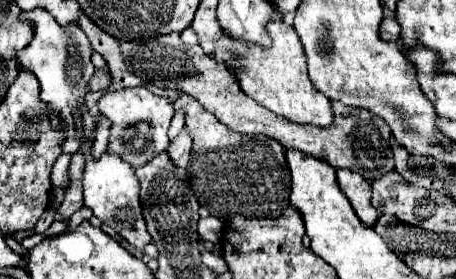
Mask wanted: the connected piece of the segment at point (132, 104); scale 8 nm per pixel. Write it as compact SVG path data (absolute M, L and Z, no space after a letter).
M145 86L139 88L123 88L117 92L109 92L99 100L99 110L103 116L111 120L111 140L109 152L119 154L133 168L147 164L153 156L167 150L167 128L175 114L171 102L163 96L153 94Z

